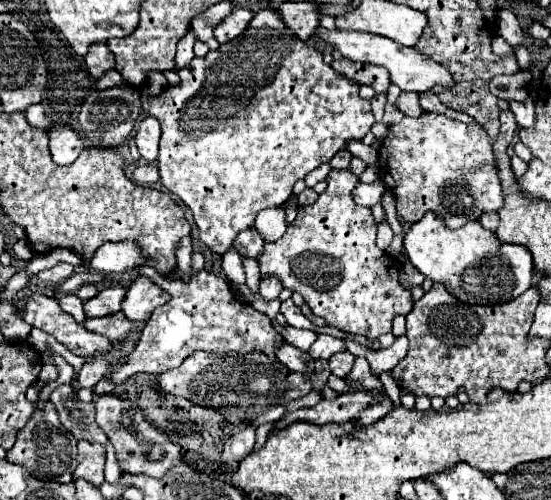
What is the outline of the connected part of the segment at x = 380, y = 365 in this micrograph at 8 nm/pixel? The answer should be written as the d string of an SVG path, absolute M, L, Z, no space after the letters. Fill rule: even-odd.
M398 336L396 342L386 350L376 350L374 356L368 356L368 362L374 368L374 374L382 374L382 372L392 370L392 366L396 366L396 362L400 358L404 358L406 350L408 350L408 338L406 336Z

